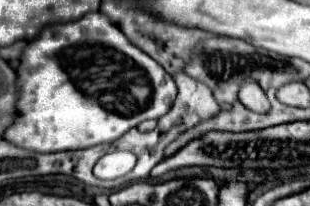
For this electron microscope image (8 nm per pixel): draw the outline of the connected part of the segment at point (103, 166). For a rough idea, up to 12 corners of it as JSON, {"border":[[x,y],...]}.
{"border":[[115,150],[99,158],[93,172],[115,180],[131,172],[135,154]]}

